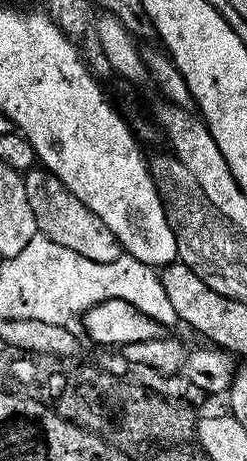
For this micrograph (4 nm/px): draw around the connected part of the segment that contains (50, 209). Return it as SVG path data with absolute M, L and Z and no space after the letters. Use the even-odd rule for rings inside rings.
M35 167L25 174L25 179L28 203L32 207L32 215L36 215L41 236L52 239L52 243L60 243L60 247L68 247L68 251L76 251L76 255L84 255L86 259L92 259L96 263L121 262L121 257L124 257L122 244L114 240L112 231L108 231L105 223L91 209L84 207L84 203L80 203L80 199L76 199L76 195L72 195L72 191L68 191L68 187L64 187L64 183L60 183L60 179L56 179L53 172L45 173L41 167Z

